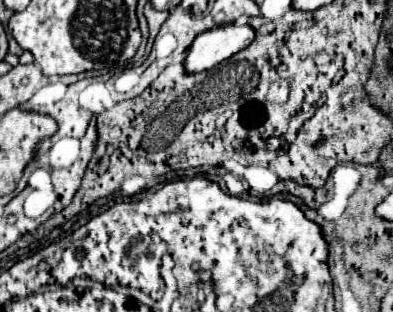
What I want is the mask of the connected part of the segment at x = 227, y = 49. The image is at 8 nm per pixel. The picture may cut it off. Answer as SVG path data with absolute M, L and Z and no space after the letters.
M225 25L223 29L221 29L221 27L213 27L213 29L209 29L209 31L197 35L195 41L191 43L189 53L187 53L185 61L183 61L185 71L187 71L187 73L209 71L209 69L213 69L215 65L219 65L221 61L233 57L237 51L245 49L253 39L255 39L255 31L253 31L249 25L241 25L241 27L239 27L239 25Z

